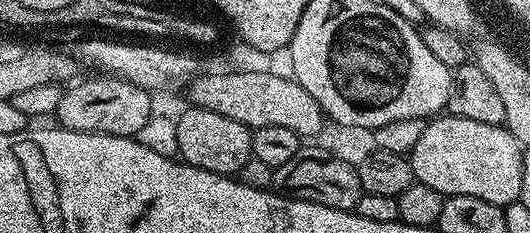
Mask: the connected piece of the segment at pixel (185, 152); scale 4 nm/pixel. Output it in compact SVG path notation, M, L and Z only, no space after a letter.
M188 107L181 117L175 118L175 123L178 127L178 157L186 165L193 165L211 173L236 175L242 167L246 167L248 161L253 160L252 129L235 119L228 119L212 110Z

